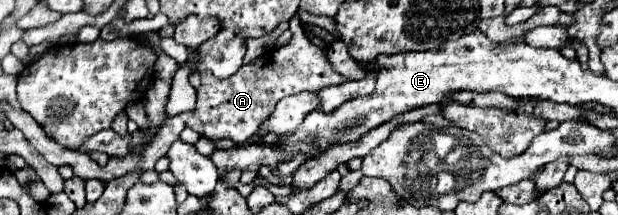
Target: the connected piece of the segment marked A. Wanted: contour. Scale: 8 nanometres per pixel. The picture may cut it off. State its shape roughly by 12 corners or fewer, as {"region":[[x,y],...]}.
{"region":[[299,29],[229,79],[203,71],[187,127],[245,143],[283,97],[345,77]]}

